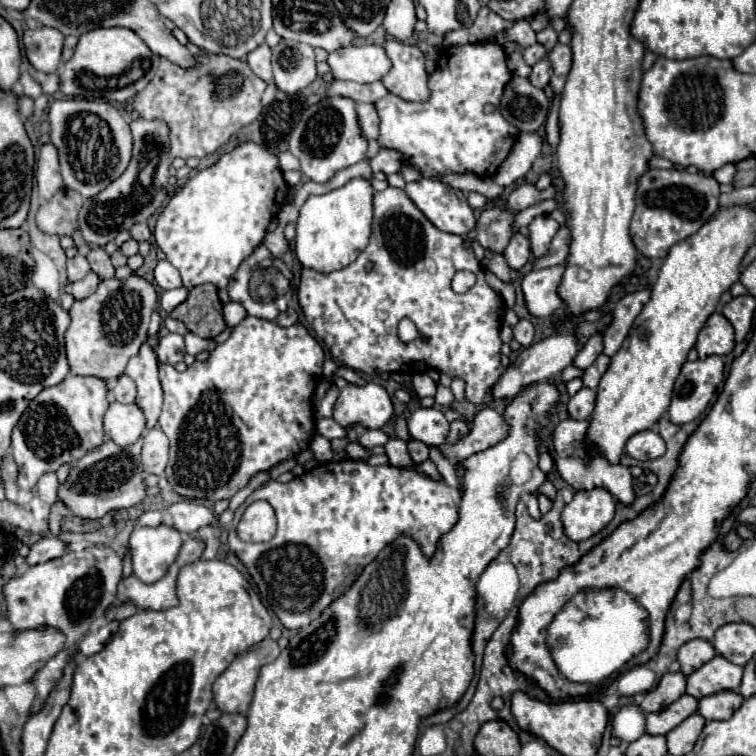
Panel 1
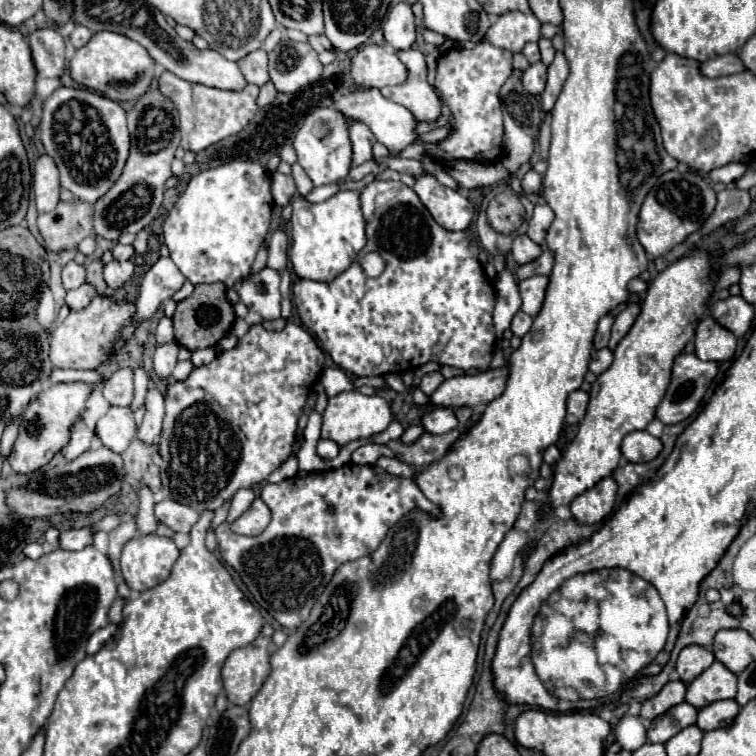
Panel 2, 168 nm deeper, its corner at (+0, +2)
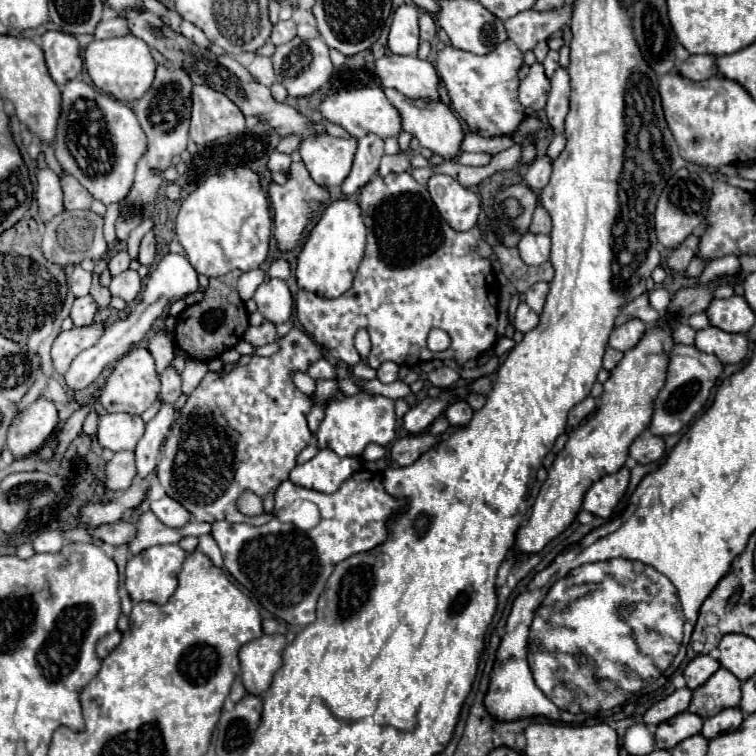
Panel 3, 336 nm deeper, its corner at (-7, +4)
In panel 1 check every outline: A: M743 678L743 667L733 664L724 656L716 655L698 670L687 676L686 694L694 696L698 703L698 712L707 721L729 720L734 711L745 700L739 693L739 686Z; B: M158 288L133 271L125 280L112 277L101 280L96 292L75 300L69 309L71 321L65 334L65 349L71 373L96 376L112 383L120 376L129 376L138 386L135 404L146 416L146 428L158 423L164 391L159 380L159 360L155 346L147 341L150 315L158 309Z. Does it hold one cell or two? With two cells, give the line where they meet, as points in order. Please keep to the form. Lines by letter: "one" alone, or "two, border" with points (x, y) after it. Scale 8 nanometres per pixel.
A: two, border (738, 691), (715, 691), (712, 694), (705, 695), (699, 701)
B: two, border (145, 342), (141, 344), (137, 352), (125, 365), (124, 374)

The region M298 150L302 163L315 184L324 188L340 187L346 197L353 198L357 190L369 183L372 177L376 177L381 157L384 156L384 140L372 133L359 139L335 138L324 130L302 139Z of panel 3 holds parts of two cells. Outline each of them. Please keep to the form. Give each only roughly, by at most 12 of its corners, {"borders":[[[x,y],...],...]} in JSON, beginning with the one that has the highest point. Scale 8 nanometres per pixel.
{"borders":[[[324,130],[298,150],[313,182],[336,188],[347,178],[358,139]],[[377,134],[358,139],[347,178],[340,188],[353,198],[376,177],[384,140]]]}

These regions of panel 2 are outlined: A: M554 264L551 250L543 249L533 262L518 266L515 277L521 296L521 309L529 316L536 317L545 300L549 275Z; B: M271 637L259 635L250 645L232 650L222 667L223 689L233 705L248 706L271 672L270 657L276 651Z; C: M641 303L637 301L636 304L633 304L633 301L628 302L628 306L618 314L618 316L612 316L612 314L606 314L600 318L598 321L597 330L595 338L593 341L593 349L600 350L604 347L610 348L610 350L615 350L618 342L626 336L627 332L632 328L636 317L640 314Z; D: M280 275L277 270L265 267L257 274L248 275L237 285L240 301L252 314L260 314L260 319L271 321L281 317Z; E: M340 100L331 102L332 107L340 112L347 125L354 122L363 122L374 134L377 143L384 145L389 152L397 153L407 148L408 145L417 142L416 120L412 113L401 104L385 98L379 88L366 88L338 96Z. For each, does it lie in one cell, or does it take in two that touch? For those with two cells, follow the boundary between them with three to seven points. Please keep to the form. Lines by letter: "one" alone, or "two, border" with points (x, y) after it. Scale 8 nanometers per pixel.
A: two, border (548, 276), (537, 274), (521, 279), (518, 282)
B: one
C: two, border (615, 317), (611, 325), (607, 346)
D: one
E: one

